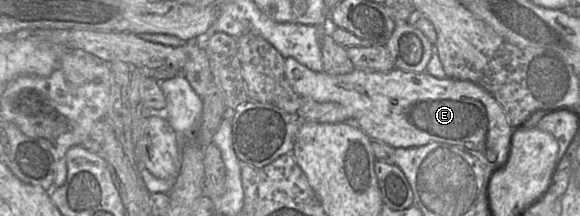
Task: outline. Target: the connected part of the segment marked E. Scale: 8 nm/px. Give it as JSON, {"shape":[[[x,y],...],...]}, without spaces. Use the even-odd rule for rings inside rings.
{"shape":[[[292,57],[285,58],[284,77],[294,92],[303,99],[316,102],[334,102],[343,105],[361,128],[372,140],[386,143],[393,148],[424,146],[431,142],[448,143],[459,147],[482,162],[492,165],[491,171],[504,169],[510,149],[513,128],[501,105],[485,89],[466,80],[436,78],[426,72],[415,73],[393,68],[391,71],[374,72],[355,68],[351,73],[330,75],[315,72]]]}

